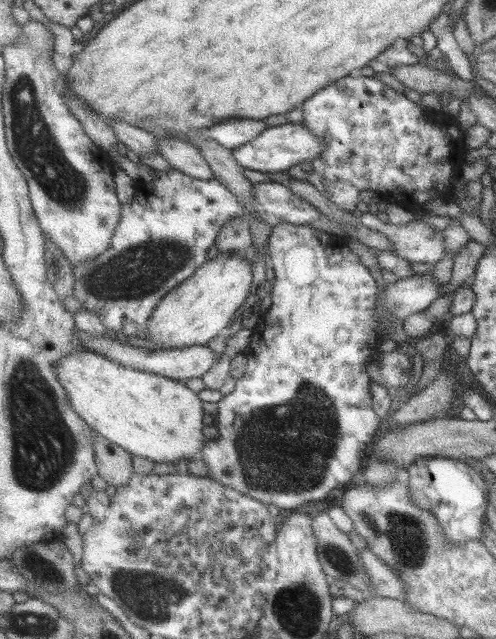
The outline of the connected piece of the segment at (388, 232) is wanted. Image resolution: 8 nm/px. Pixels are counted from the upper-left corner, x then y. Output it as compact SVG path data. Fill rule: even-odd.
M371 212L360 216L361 222L376 232L385 234L396 249L396 256L415 264L437 264L445 256L444 232L435 232L414 219L406 225L386 224Z

